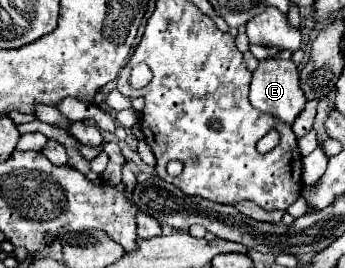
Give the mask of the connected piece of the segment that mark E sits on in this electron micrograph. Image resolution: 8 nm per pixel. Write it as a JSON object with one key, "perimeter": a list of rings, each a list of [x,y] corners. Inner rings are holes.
{"perimeter":[[[282,58],[262,60],[252,76],[250,104],[262,112],[268,112],[268,114],[280,118],[288,126],[292,126],[294,120],[300,116],[300,112],[306,106],[306,98],[300,90],[300,82],[298,82],[298,66],[292,60],[282,60]]]}

